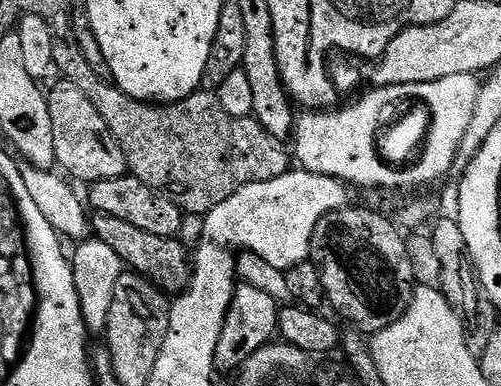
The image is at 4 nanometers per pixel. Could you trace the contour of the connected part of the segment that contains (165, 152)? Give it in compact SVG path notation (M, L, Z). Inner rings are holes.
M72 53L67 63L62 63L57 67L57 71L63 74L60 76L77 89L81 89L81 93L85 93L89 101L93 101L93 109L97 109L97 113L105 117L105 125L109 125L113 137L117 137L125 153L128 172L154 191L171 196L188 216L206 217L213 208L221 205L221 201L229 201L229 197L233 197L233 193L237 193L245 185L273 181L292 166L292 156L288 148L287 151L283 148L286 146L280 140L274 139L253 117L229 117L229 113L221 109L221 101L216 92L200 89L192 95L186 95L178 103L156 105L151 101L135 99L132 95L120 91L114 82L97 77L96 73L89 69L84 57L78 53Z

